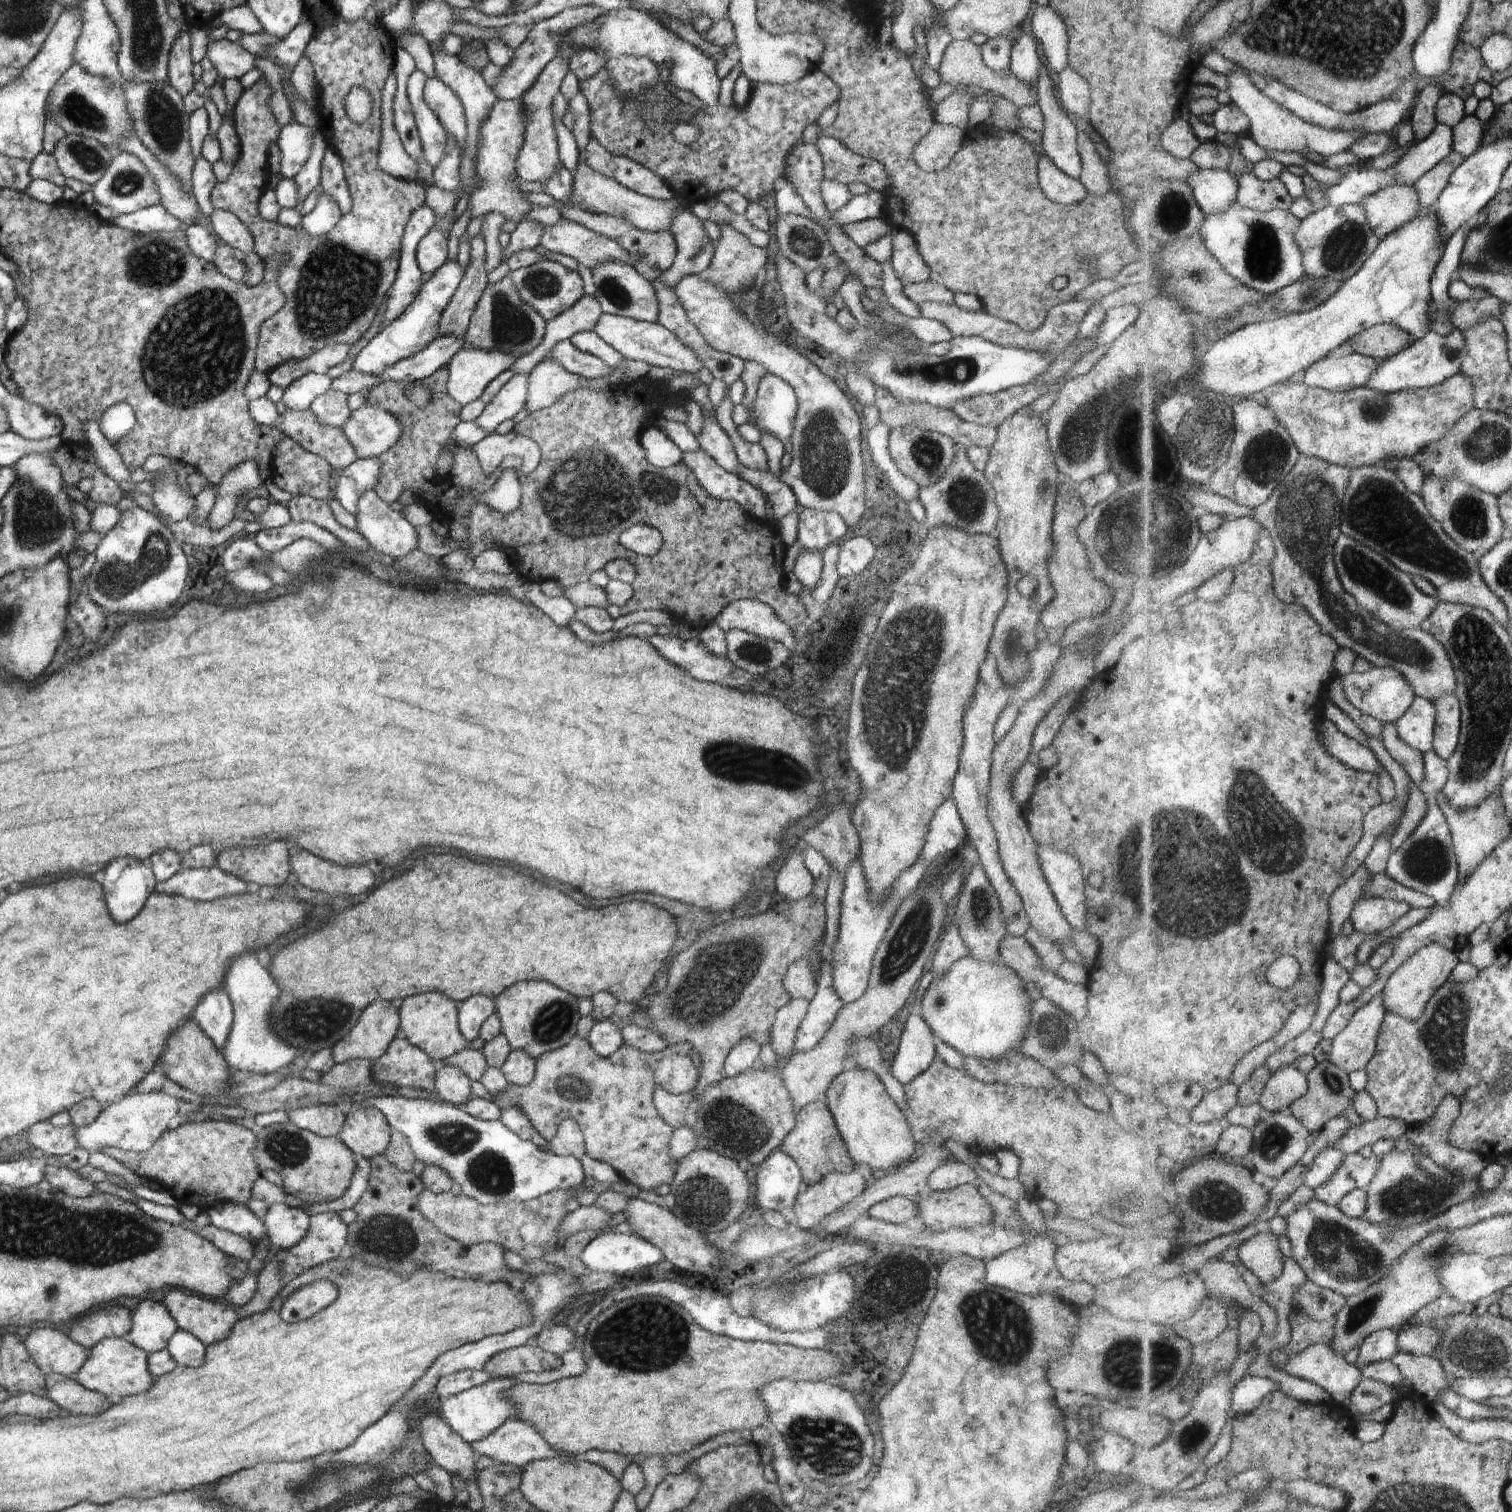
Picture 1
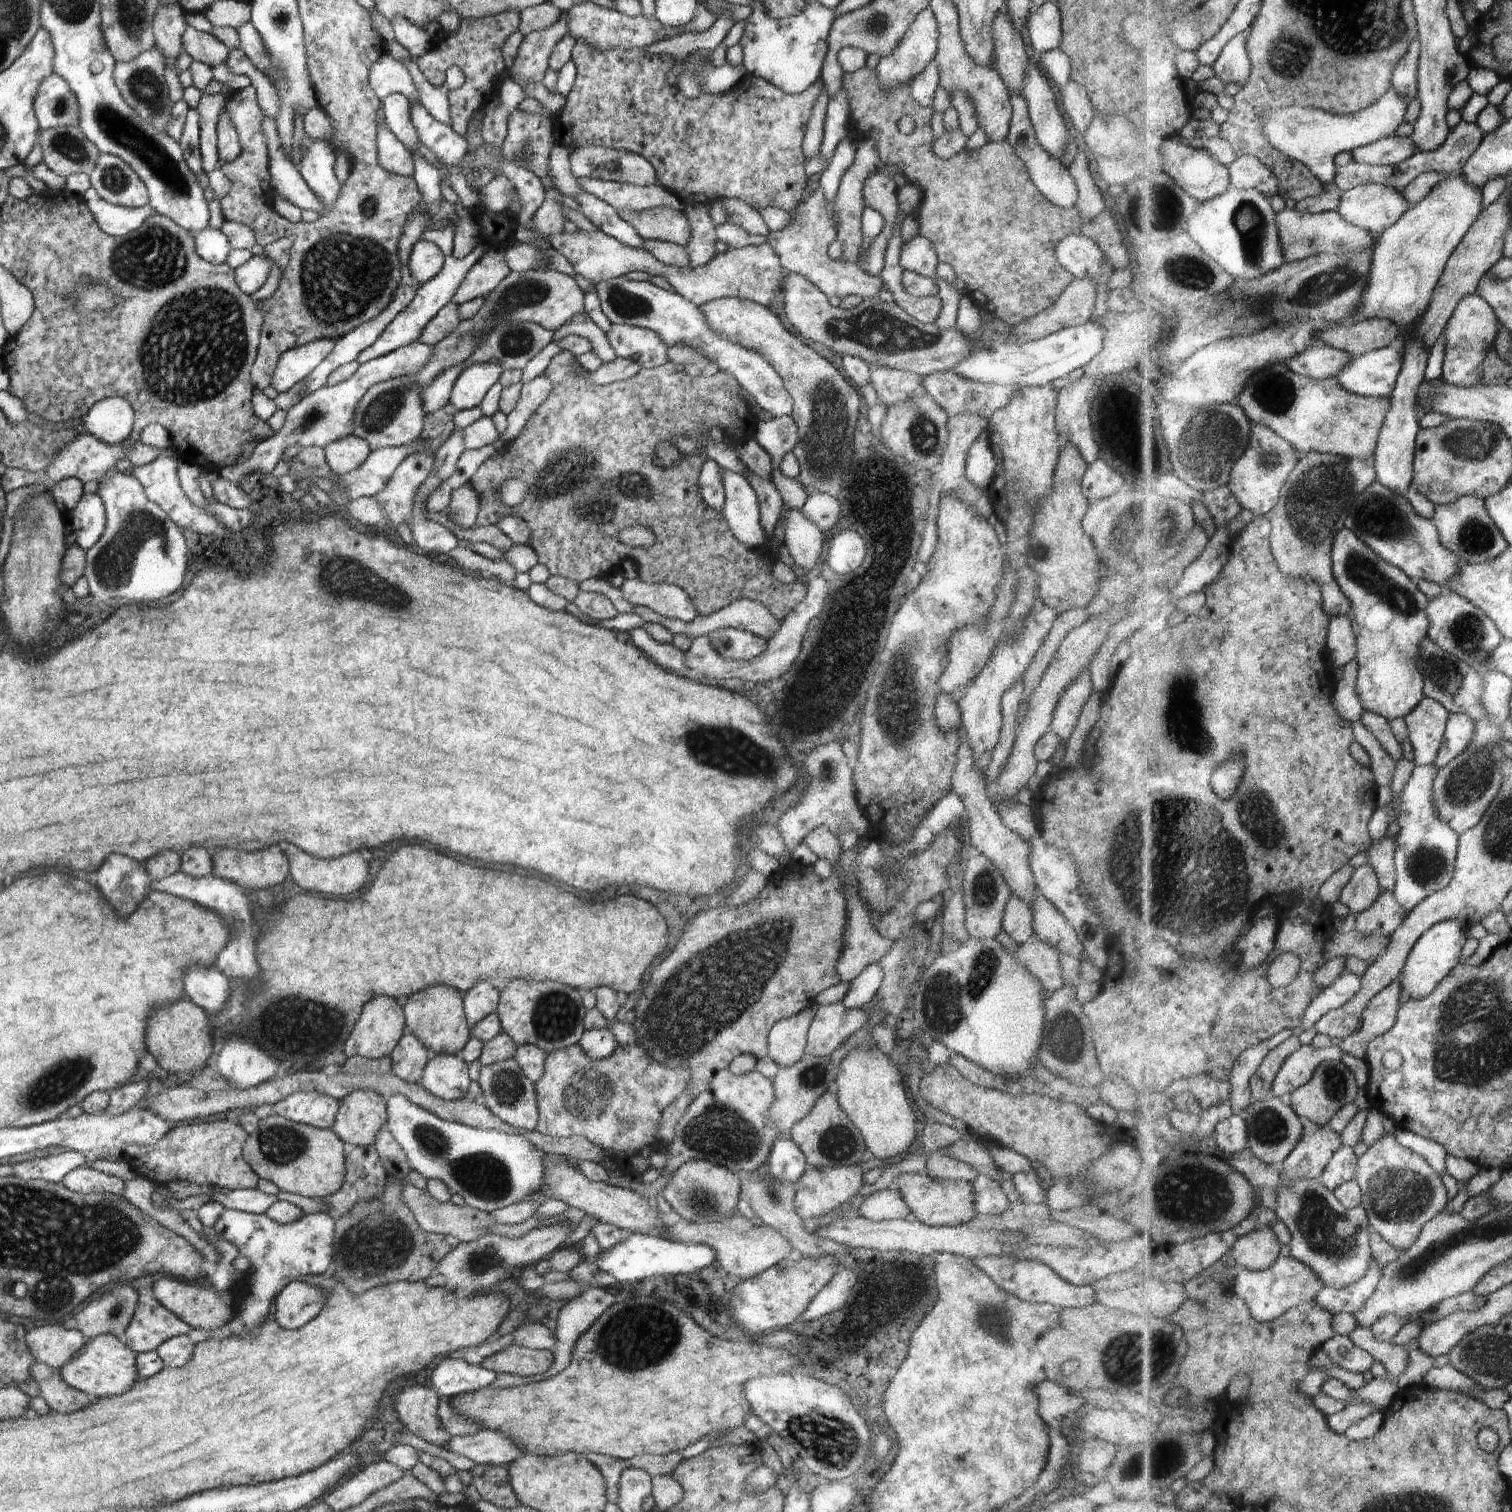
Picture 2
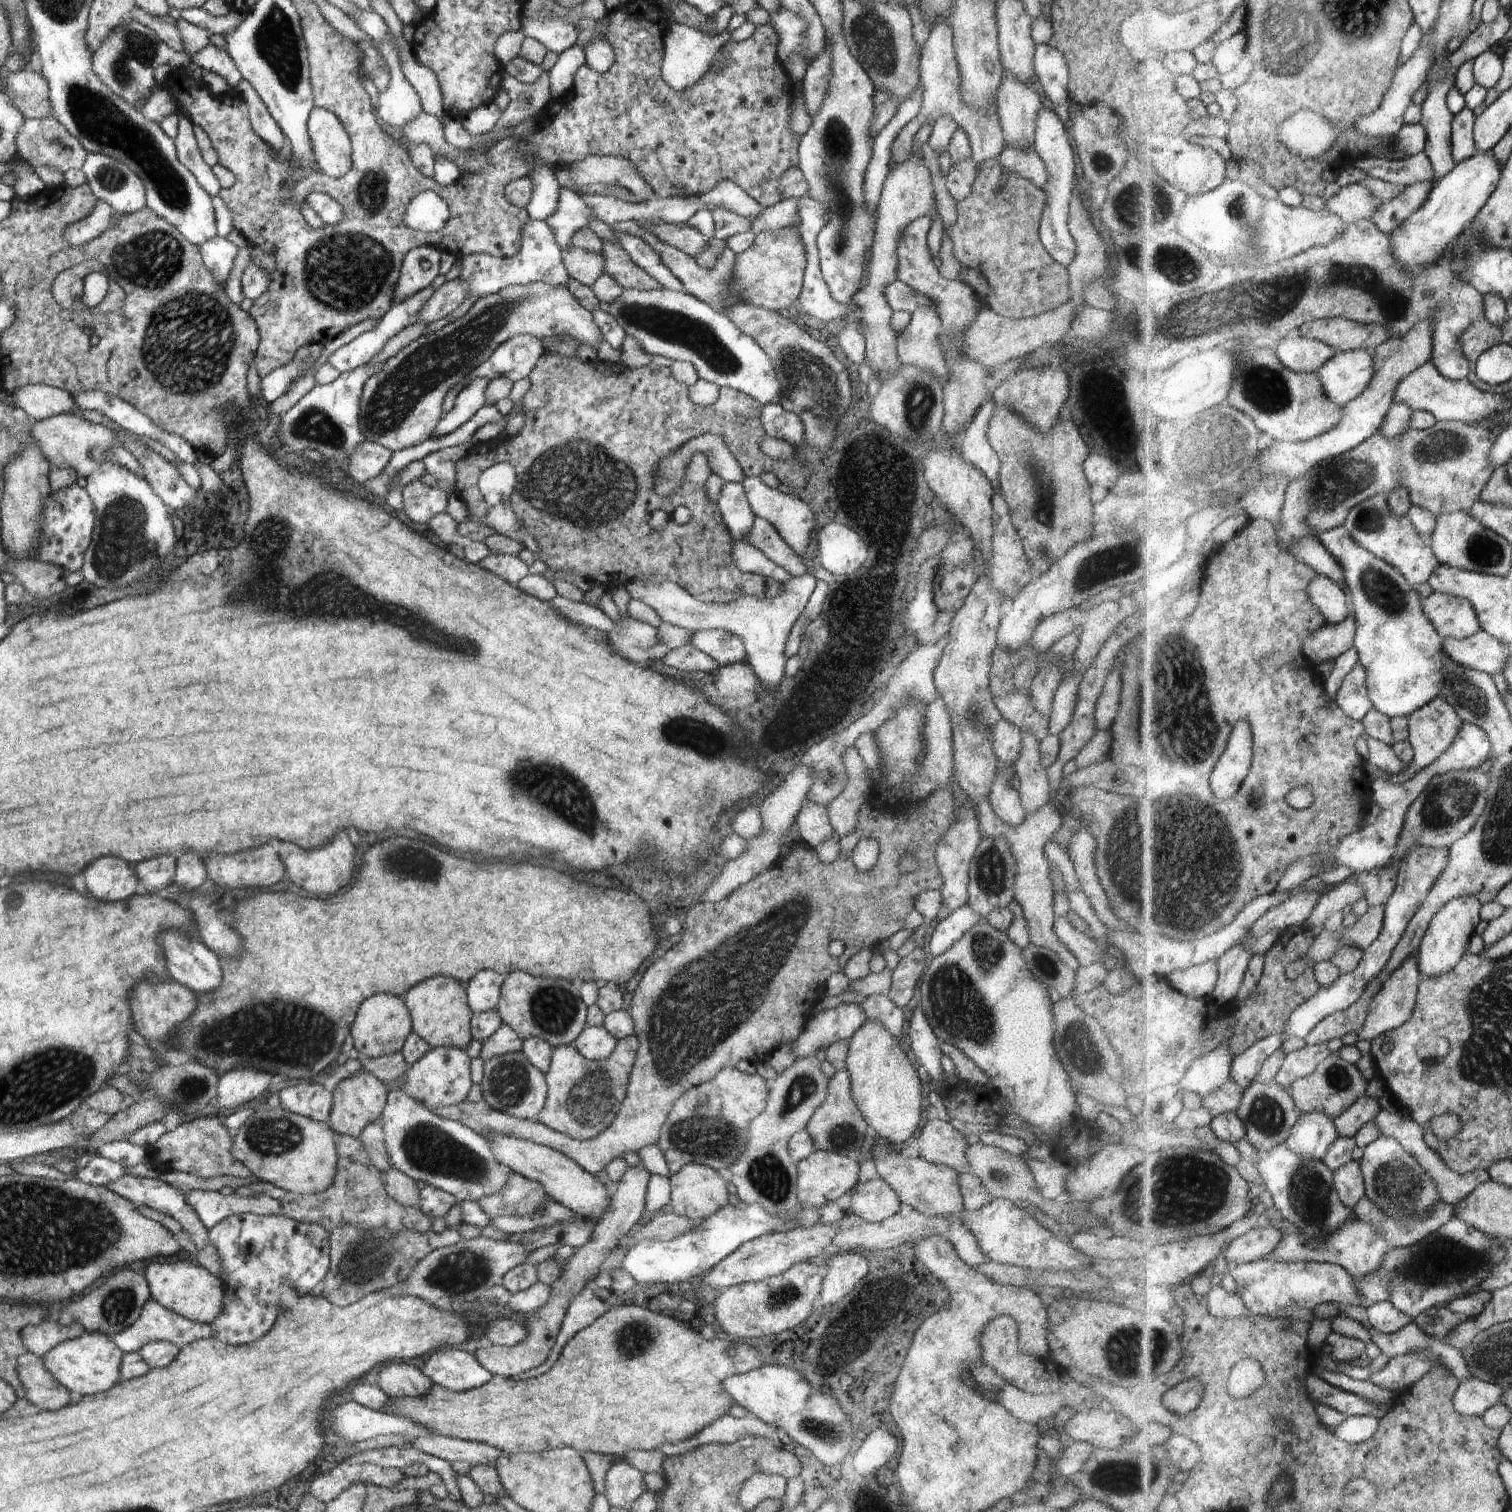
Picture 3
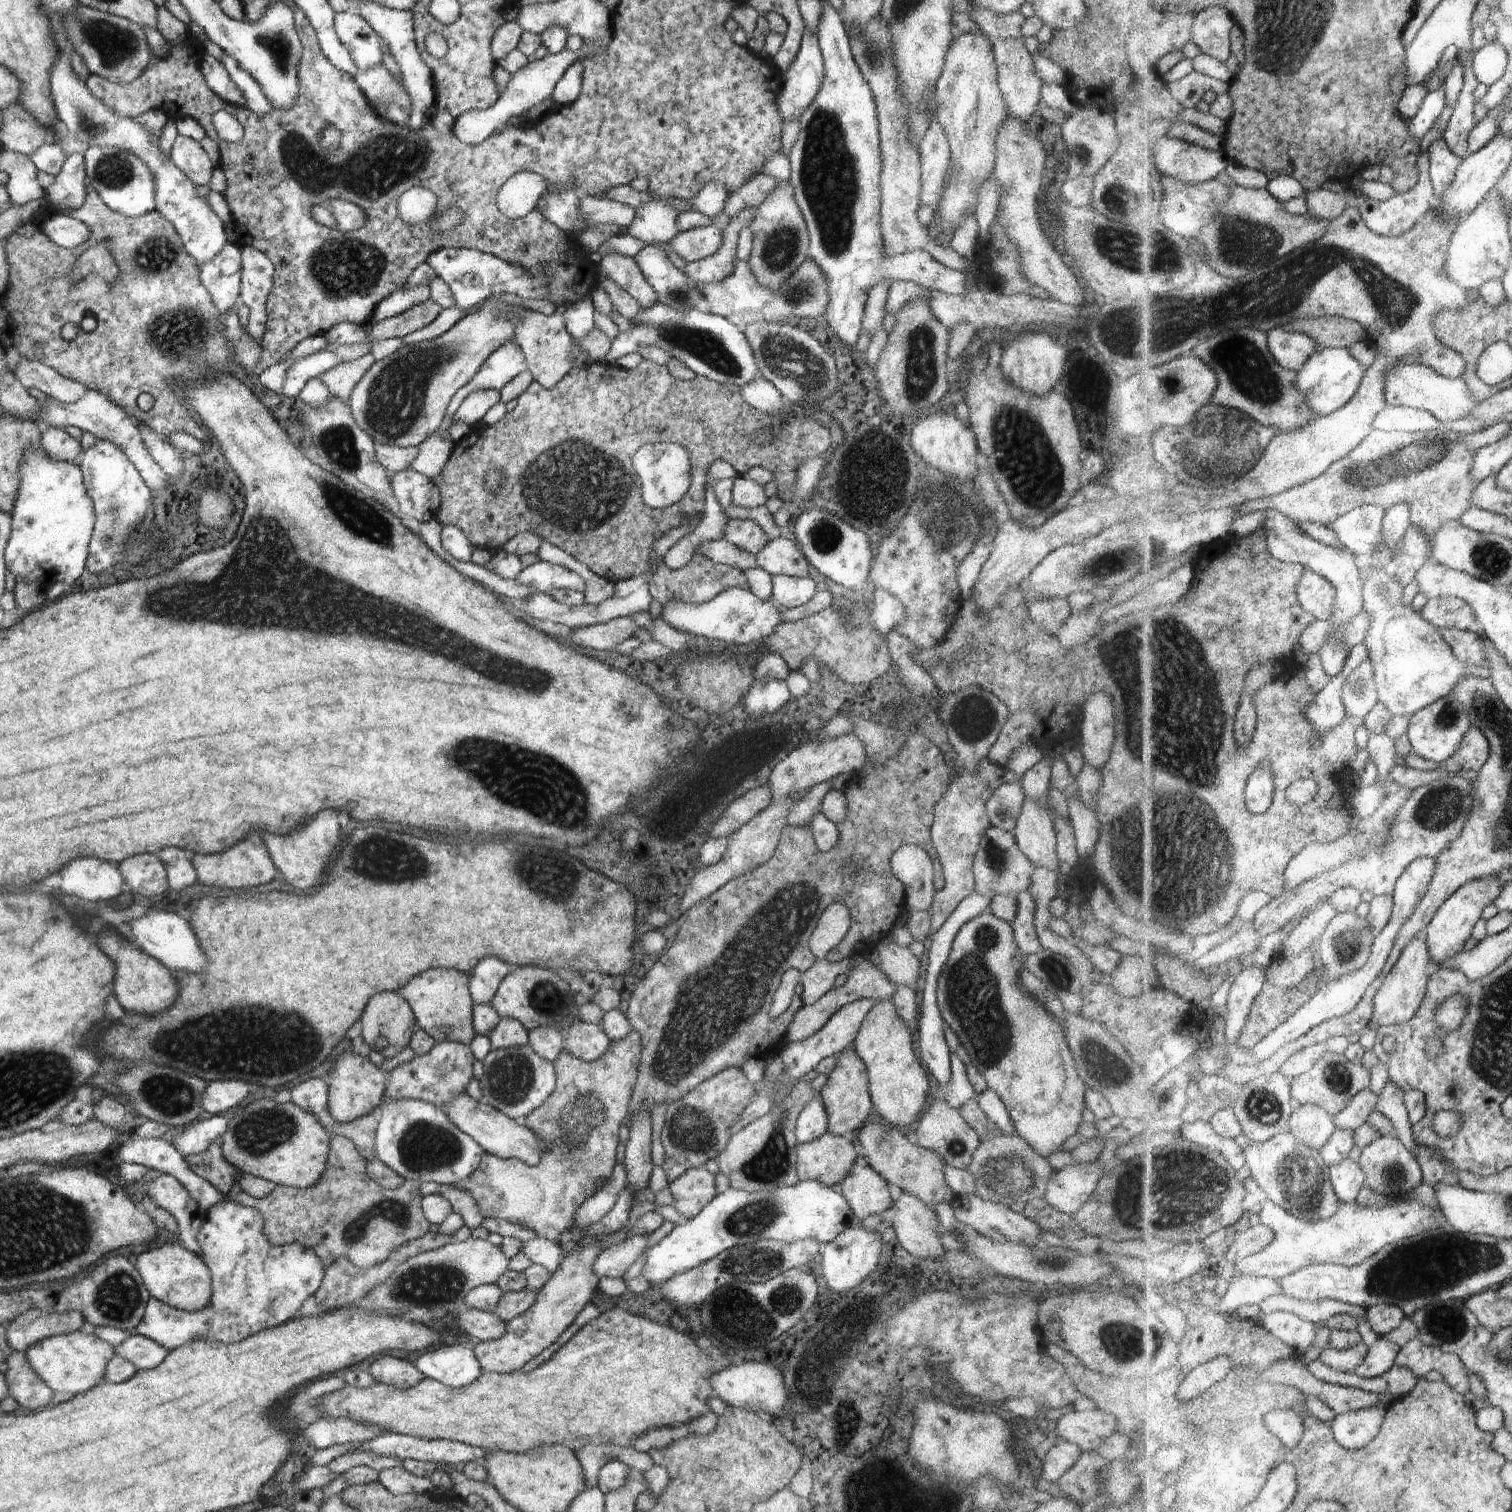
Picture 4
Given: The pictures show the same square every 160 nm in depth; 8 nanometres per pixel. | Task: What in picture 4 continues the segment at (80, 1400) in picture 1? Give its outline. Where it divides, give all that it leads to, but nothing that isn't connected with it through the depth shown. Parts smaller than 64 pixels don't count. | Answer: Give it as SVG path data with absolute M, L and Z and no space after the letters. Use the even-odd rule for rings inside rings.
M14 1351L7 1358L6 1377L9 1395L14 1397L22 1408L38 1410L52 1404L54 1391L34 1372L27 1354Z

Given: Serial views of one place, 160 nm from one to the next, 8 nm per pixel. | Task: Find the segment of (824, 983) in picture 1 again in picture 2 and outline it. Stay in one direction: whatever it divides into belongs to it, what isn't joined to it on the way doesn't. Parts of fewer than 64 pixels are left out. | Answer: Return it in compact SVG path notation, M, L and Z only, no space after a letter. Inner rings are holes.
M842 1002L817 1006L816 1016L808 1030L805 1053L810 1056L830 1056L835 1049L838 1049L847 1039L861 1027L863 1027L871 1016L866 1006L856 1009L845 1008Z

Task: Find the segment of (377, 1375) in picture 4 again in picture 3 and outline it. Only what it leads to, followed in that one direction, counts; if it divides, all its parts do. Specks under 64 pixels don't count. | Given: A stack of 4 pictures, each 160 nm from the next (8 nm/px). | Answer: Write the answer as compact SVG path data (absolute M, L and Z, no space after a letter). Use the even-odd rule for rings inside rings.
M390 1361L379 1373L378 1385L389 1399L399 1399L424 1397L433 1382L420 1369L404 1361Z

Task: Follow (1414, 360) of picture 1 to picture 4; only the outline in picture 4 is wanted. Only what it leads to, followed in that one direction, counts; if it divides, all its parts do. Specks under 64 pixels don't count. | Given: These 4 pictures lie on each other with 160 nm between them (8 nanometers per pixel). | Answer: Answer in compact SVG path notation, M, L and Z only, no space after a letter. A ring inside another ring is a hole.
M1334 347L1321 348L1307 364L1304 371L1299 373L1297 385L1307 394L1312 408L1316 412L1331 415L1355 398L1367 375L1367 368L1349 350Z

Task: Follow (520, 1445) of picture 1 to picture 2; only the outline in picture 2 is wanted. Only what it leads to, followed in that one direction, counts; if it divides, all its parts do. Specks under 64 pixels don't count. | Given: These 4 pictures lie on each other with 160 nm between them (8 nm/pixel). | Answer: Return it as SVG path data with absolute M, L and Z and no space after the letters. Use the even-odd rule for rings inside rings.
M481 1430L476 1434L452 1436L446 1440L448 1451L472 1460L476 1465L508 1465L525 1454L516 1442L502 1432Z

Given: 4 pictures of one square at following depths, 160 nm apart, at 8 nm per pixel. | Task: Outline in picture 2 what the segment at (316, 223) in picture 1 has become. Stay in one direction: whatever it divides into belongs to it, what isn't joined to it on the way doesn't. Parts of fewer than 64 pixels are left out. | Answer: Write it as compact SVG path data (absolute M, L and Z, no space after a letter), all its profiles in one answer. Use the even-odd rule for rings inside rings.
M313 139L298 168L298 173L304 178L306 185L324 206L324 215L328 215L334 208L341 188L341 183L334 174L335 159L336 155L331 144Z

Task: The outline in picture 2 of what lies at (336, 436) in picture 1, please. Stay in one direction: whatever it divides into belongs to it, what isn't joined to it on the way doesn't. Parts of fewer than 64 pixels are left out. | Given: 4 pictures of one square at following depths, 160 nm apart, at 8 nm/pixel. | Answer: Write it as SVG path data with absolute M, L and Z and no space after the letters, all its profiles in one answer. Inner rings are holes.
M352 435L330 442L323 452L331 472L342 476L360 468L368 459L372 448L368 446L368 442Z

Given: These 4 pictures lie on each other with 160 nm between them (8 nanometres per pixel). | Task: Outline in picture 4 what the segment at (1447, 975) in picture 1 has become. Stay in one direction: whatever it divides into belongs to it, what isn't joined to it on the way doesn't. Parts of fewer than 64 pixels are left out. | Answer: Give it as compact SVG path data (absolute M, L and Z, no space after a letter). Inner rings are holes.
M1506 877L1473 880L1470 883L1466 883L1454 896L1451 896L1444 903L1444 906L1439 910L1439 914L1436 915L1436 918L1430 923L1428 928L1429 945L1436 966L1454 959L1455 956L1458 956L1464 951L1466 942L1474 934L1474 928L1478 924L1478 919L1481 918L1484 910L1490 904L1495 904L1506 880Z

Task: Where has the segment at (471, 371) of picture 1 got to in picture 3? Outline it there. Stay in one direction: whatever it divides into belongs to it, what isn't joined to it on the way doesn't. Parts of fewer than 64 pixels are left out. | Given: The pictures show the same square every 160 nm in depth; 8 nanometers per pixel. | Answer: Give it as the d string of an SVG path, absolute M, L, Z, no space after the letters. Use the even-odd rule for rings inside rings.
M478 377L467 383L456 396L452 410L441 416L431 438L446 436L462 426L464 422L468 422L485 405L485 390L490 381L487 378Z

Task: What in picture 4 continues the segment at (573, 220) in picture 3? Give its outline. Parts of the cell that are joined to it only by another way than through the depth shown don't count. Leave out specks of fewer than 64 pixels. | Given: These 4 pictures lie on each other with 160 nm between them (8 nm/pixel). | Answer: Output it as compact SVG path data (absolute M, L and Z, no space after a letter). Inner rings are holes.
M586 193L579 194L579 214L590 225L615 224L626 229L633 228L635 220L635 209Z

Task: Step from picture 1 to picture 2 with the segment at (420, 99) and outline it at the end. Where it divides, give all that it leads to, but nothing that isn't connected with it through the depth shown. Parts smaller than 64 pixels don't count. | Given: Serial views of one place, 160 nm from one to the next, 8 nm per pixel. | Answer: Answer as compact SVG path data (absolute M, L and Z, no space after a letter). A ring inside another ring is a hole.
M387 51L372 64L369 75L370 88L382 101L386 96L398 93L407 99L409 104L418 104L418 92L412 90L409 76L406 76L402 63L388 56Z

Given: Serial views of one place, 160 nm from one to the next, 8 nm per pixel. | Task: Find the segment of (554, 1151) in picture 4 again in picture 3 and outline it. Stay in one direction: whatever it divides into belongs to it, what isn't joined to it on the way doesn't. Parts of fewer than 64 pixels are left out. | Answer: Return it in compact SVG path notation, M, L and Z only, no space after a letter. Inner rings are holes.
M634 1035L618 1039L614 1052L607 1059L597 1061L581 1055L572 1044L554 1048L549 1071L545 1074L547 1097L537 1121L579 1141L604 1132L626 1098L629 1074L638 1049L639 1042ZM510 1171L502 1190L497 1195L484 1197L478 1204L493 1219L532 1214L548 1199L549 1196L540 1184Z

